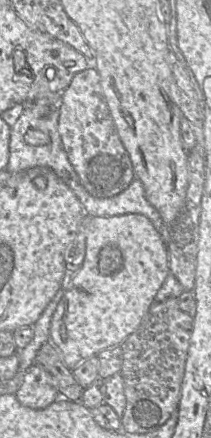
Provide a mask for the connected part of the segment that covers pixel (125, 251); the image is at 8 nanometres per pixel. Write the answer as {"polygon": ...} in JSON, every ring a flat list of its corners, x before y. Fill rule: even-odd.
{"polygon":[[129,213,84,219,86,252,82,265,74,274,68,289,58,303,50,326,51,342,71,371,101,351,119,346,140,325,155,302,155,296,169,272,165,241,152,222,144,215]]}

